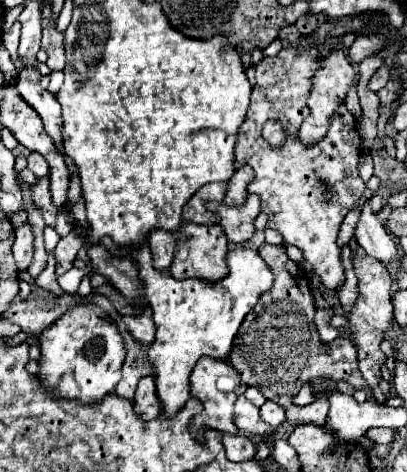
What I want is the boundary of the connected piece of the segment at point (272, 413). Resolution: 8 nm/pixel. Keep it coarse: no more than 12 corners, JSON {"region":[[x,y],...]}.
{"region":[[267,401],[261,407],[265,423],[279,427],[285,421],[285,409]]}

